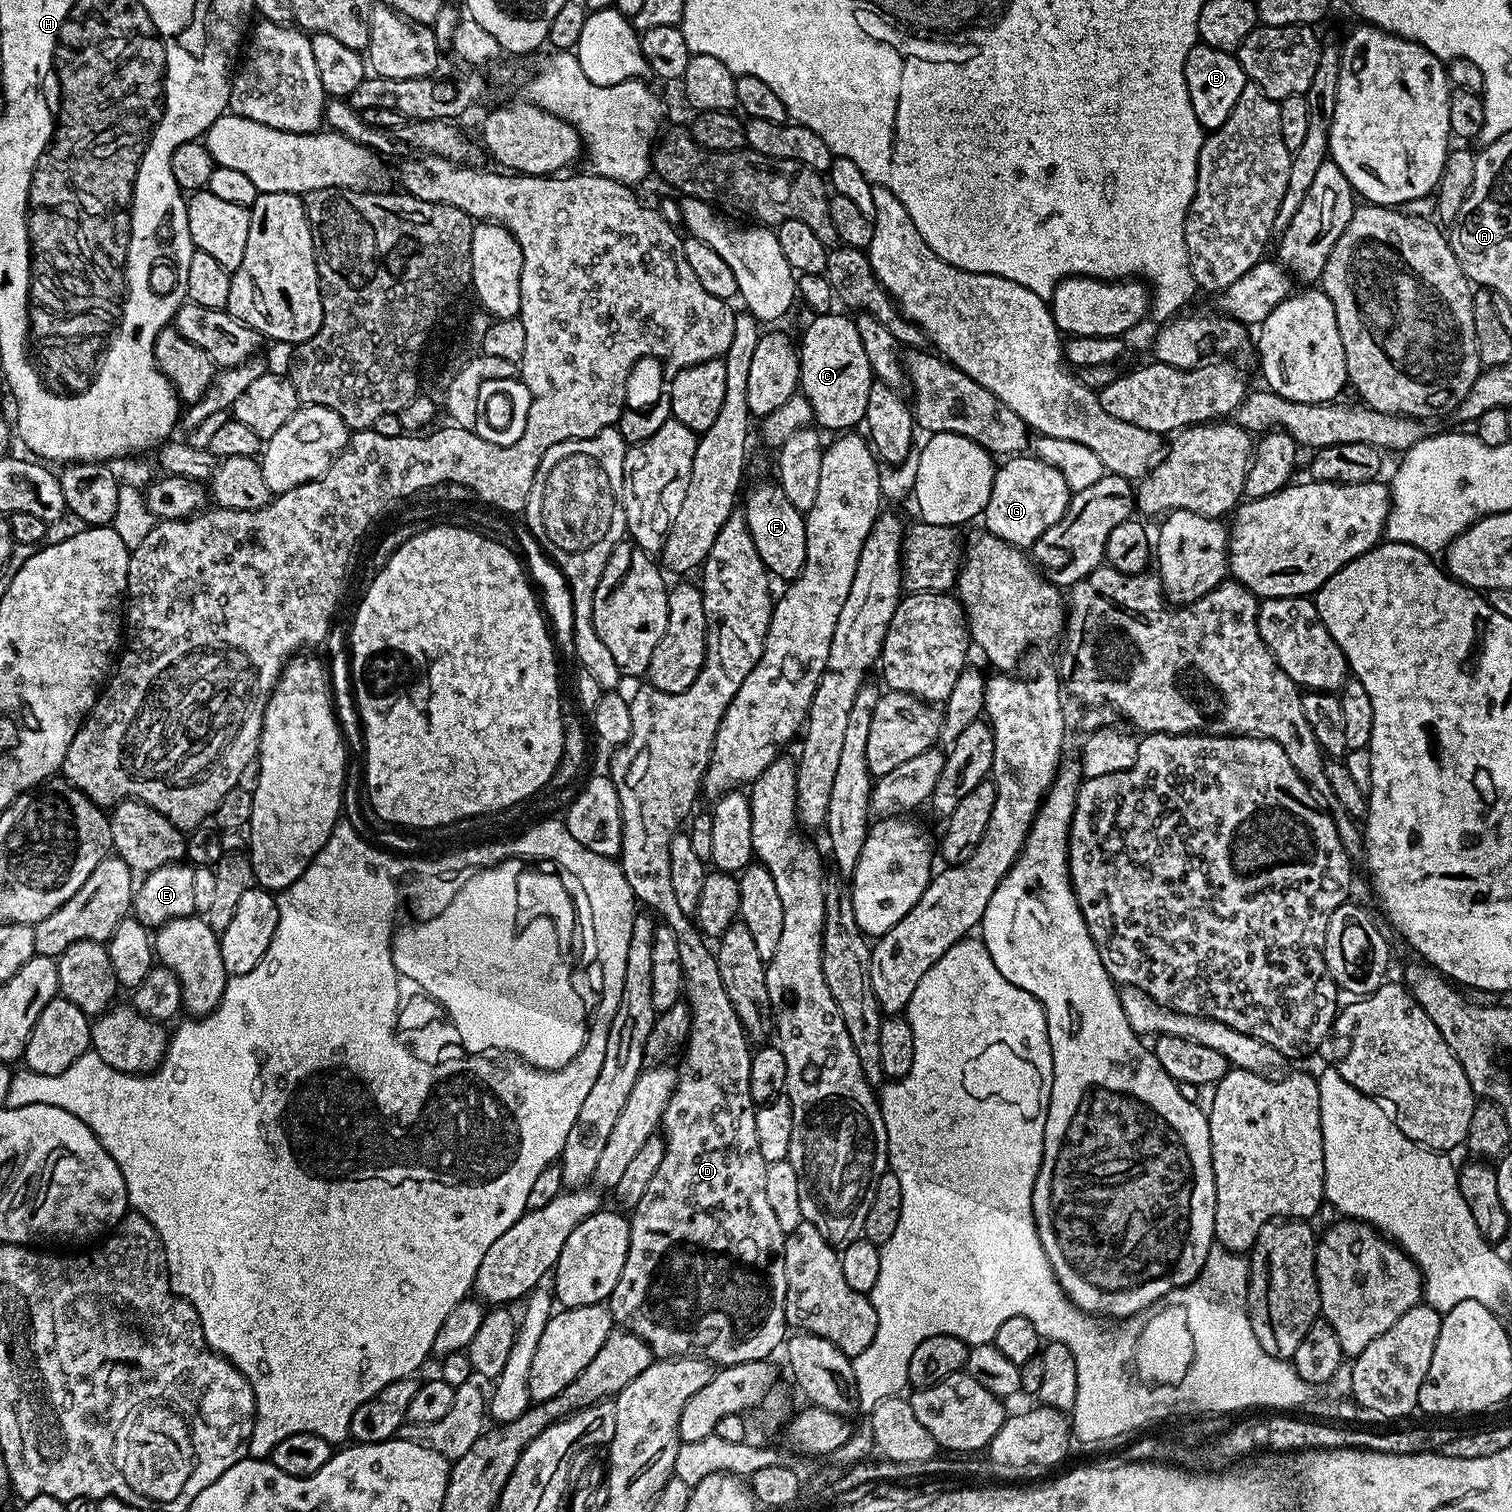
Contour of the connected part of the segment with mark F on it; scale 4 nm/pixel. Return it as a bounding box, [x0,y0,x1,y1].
[742,483,806,582]

